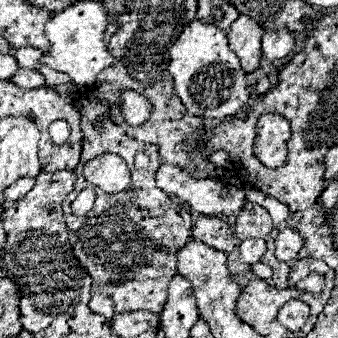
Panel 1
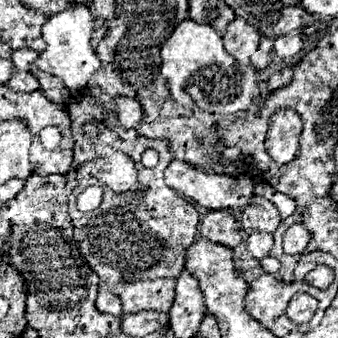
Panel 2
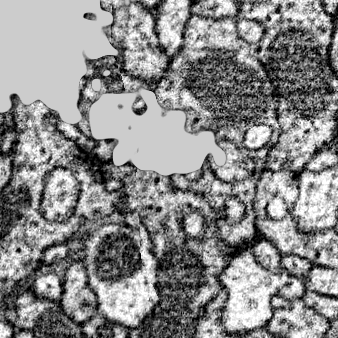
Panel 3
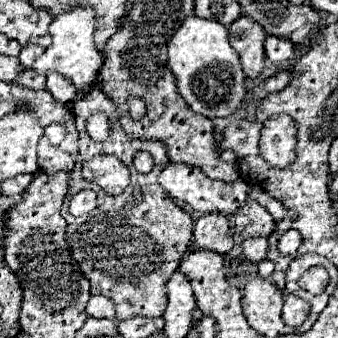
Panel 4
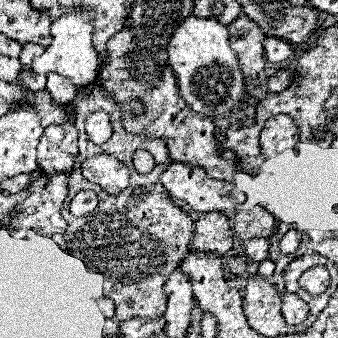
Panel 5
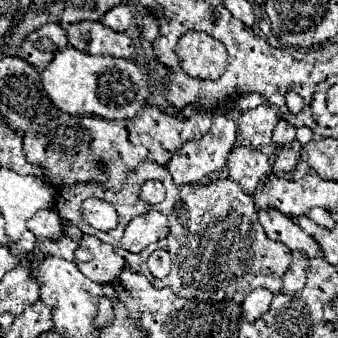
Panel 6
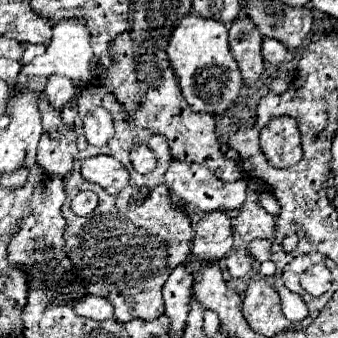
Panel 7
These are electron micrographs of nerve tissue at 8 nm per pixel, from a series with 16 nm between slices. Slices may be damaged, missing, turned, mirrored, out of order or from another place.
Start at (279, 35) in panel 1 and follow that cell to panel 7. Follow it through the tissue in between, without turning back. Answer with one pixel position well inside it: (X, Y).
(274, 53)

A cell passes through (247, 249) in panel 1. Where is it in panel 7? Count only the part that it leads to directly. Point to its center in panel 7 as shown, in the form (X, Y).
(261, 250)

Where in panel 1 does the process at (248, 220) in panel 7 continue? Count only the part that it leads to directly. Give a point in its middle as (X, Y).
(254, 221)

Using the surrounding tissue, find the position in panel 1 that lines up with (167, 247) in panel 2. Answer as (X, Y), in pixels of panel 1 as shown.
(159, 248)

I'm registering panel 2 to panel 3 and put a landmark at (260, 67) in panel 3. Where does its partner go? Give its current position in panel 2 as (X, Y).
(94, 268)

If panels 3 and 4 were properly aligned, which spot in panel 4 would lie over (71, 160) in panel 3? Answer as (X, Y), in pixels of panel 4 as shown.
(270, 176)

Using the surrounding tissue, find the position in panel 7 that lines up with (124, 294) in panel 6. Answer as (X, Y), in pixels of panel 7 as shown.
(40, 189)

